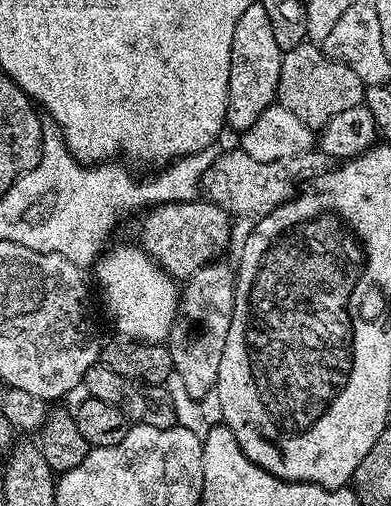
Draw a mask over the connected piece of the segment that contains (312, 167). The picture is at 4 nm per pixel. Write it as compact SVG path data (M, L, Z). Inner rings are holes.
M235 149L235 151L225 152L224 155L216 154L213 165L205 173L201 191L210 202L225 208L232 216L262 217L292 198L296 194L295 186L298 183L310 184L327 172L334 171L336 166L336 160L329 158L324 151L318 149L294 155L291 159L278 159L268 163L253 161L249 153L245 153L242 149Z

